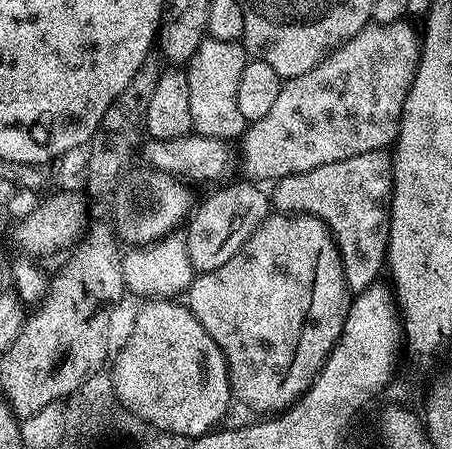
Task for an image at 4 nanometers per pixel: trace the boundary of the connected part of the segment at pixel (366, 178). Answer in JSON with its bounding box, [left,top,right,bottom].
[272,149,394,293]

